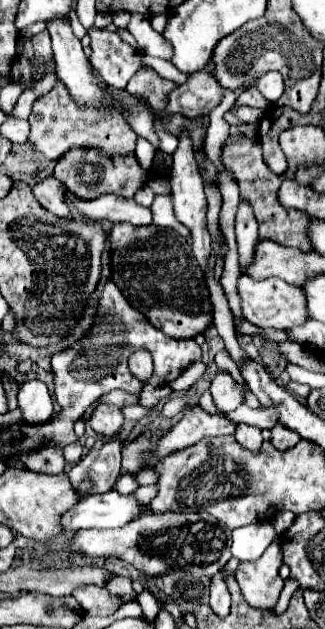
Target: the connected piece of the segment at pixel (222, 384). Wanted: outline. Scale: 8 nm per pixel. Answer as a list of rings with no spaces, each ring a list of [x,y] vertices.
[[[221,372],[213,378],[209,392],[217,410],[221,412],[231,412],[239,404],[243,404],[243,388],[227,372]]]

